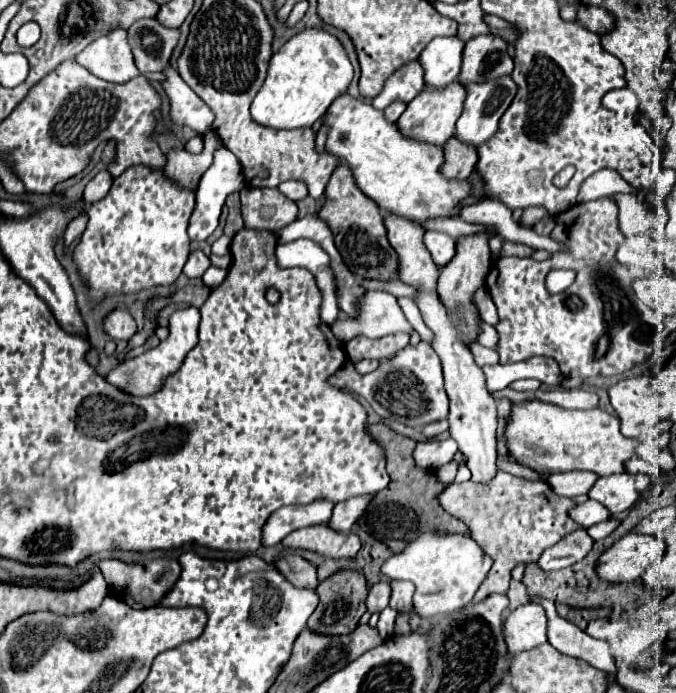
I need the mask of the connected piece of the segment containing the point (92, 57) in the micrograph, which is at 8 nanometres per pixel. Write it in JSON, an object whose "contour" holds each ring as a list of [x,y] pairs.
{"contour":[[[122,28],[92,42],[88,50],[82,50],[76,56],[76,62],[106,82],[124,84],[138,76],[128,32]]]}

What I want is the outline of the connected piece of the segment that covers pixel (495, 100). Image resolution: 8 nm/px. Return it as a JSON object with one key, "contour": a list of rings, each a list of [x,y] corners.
{"contour":[[[500,76],[500,78],[484,80],[484,82],[472,82],[466,88],[468,88],[468,98],[464,102],[464,112],[456,122],[456,138],[460,138],[462,142],[470,142],[472,146],[480,146],[488,138],[492,138],[492,134],[496,132],[498,120],[502,118],[504,110],[514,100],[518,88],[510,76]]]}

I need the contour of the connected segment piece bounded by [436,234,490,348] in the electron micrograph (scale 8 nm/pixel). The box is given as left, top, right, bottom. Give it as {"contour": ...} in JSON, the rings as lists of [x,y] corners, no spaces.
{"contour":[[[476,234],[476,236],[466,236],[462,240],[458,240],[456,258],[442,270],[442,274],[438,278],[438,288],[436,288],[438,296],[440,296],[442,304],[446,306],[450,320],[452,320],[452,324],[454,324],[456,332],[460,334],[460,340],[466,348],[470,348],[470,344],[474,344],[480,334],[482,318],[478,314],[478,306],[474,304],[474,294],[478,288],[482,288],[486,284],[488,270],[490,270],[488,234]]]}

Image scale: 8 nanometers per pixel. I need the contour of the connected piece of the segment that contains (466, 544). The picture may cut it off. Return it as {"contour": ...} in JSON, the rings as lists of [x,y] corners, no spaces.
{"contour":[[[424,534],[416,542],[412,542],[408,550],[388,558],[388,562],[384,562],[382,566],[382,572],[390,580],[414,582],[416,584],[414,608],[422,618],[432,618],[434,614],[452,614],[452,610],[460,610],[462,606],[466,606],[474,598],[480,584],[486,580],[490,568],[492,568],[492,558],[472,538],[464,538],[462,534]]]}

